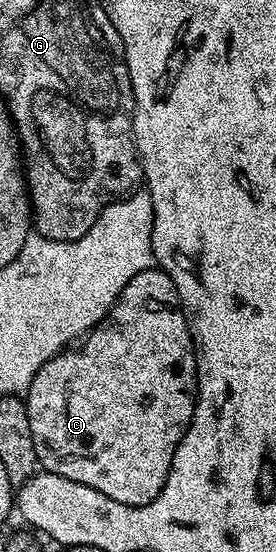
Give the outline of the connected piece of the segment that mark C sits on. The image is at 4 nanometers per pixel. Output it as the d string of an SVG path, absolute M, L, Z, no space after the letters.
M151 268L132 276L132 280L128 280L124 292L120 292L109 314L81 339L77 348L67 348L52 360L48 360L48 364L44 364L40 372L36 372L32 384L25 392L24 401L28 408L28 424L32 424L32 444L36 444L39 467L47 474L76 480L76 484L88 484L88 488L96 488L96 492L104 492L104 496L109 496L120 504L143 506L156 500L156 496L160 496L168 480L168 472L172 468L172 456L184 432L190 427L190 421L194 415L194 393L197 385L198 365L194 359L194 342L190 338L190 329L186 323L186 317L182 315L178 293L172 280L160 268Z

